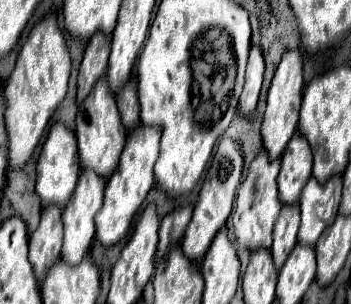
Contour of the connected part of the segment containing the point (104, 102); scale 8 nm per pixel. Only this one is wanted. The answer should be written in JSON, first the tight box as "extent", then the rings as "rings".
{"extent":[76,77,126,179],"rings":[[[102,77],[88,99],[82,103],[80,113],[76,117],[76,139],[78,139],[78,153],[80,163],[84,169],[92,169],[100,173],[100,177],[108,179],[116,171],[116,161],[120,161],[120,153],[124,149],[126,129],[120,123],[120,115],[116,109],[116,99],[110,93],[106,77]]]}

